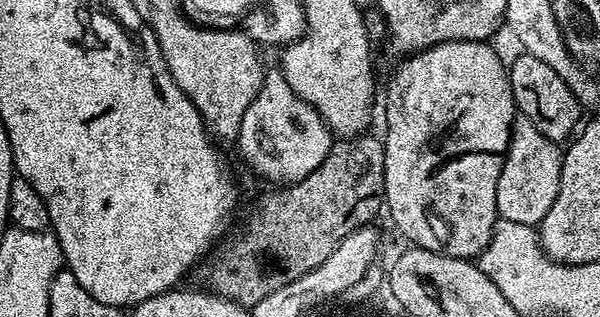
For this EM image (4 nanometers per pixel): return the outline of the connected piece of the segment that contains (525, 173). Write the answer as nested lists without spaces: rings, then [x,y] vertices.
[[[518,114],[513,120],[513,135],[504,152],[505,164],[499,173],[497,186],[497,214],[507,221],[519,221],[519,225],[536,228],[547,217],[547,209],[555,205],[559,193],[562,148],[552,143],[527,117]]]

